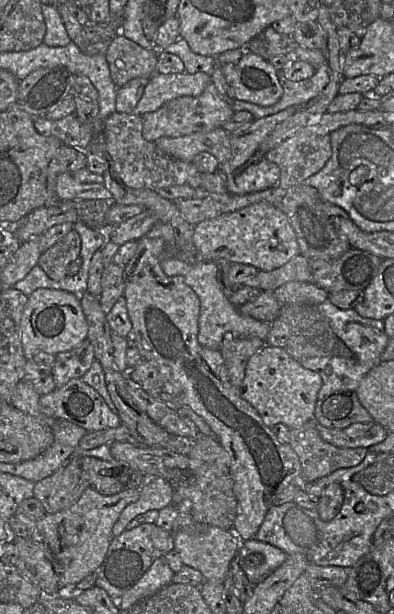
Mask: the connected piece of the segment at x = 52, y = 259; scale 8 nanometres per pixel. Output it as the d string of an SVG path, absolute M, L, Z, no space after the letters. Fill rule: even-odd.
M74 228L53 246L43 252L38 264L55 281L67 277L68 266L81 254L81 237Z

